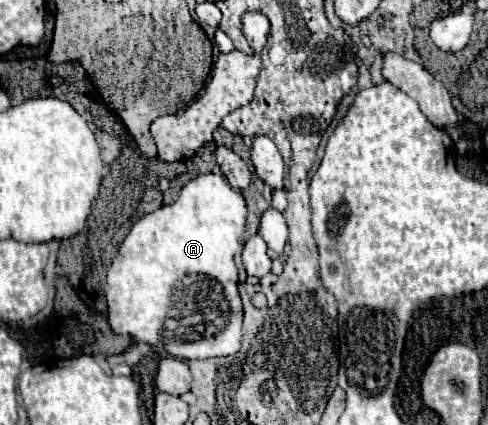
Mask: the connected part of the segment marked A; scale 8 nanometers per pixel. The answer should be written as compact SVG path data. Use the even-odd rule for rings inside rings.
M201 174L193 180L189 180L173 204L161 206L159 210L137 220L133 224L131 232L127 234L125 242L121 244L115 260L111 262L111 266L107 270L107 278L105 278L105 296L107 296L107 304L109 304L109 324L111 324L113 332L131 336L137 342L147 342L149 346L165 350L169 356L175 356L181 360L207 360L207 358L223 356L225 352L239 350L241 326L243 326L243 308L241 308L241 298L239 298L239 290L237 290L239 280L237 280L237 268L235 268L233 256L243 246L241 238L245 234L245 220L247 220L247 202L245 202L243 194L239 190L233 190L229 186L227 178L219 176L219 174Z

